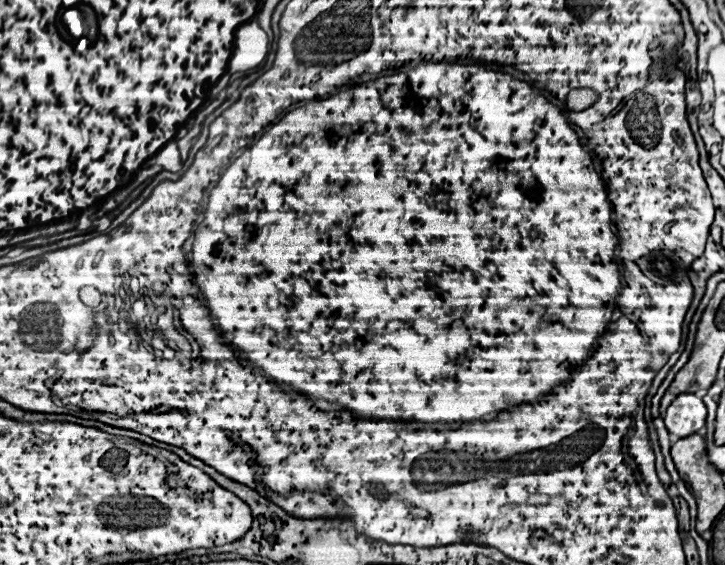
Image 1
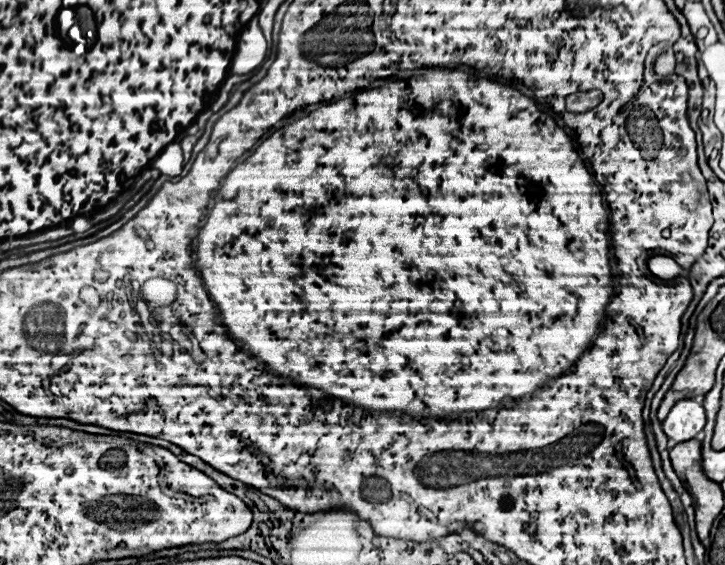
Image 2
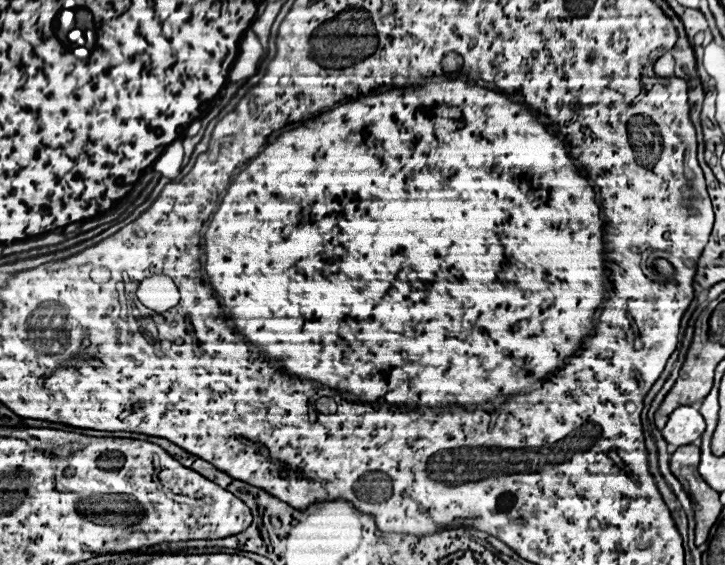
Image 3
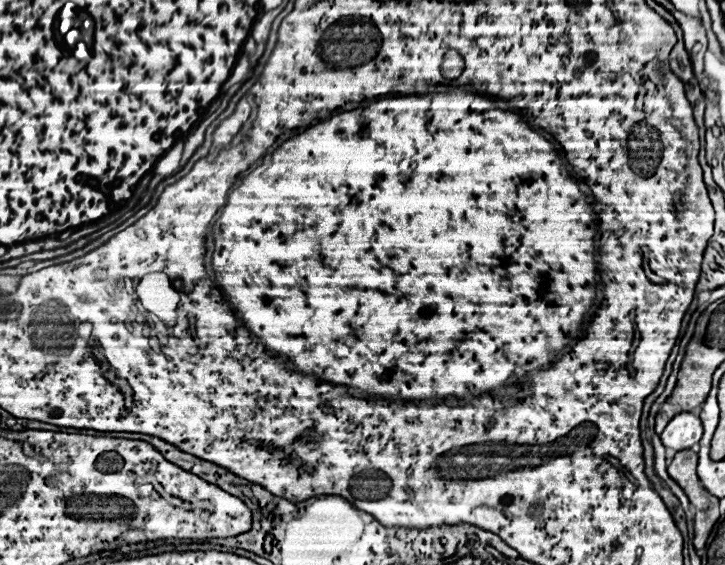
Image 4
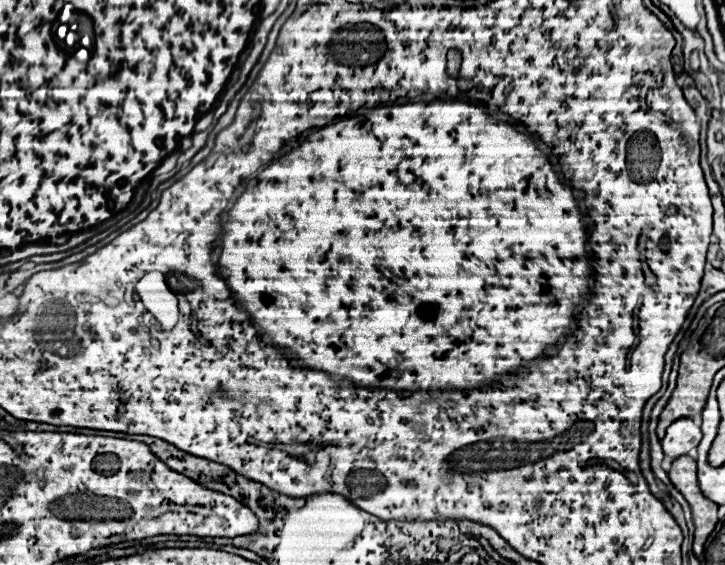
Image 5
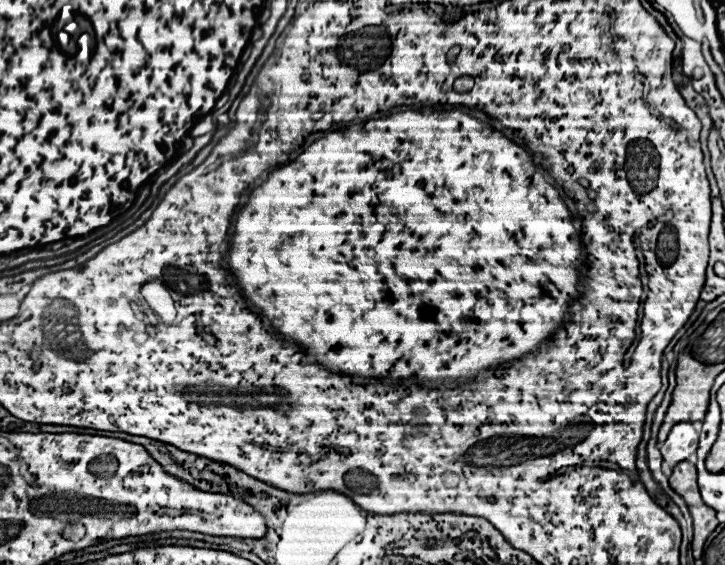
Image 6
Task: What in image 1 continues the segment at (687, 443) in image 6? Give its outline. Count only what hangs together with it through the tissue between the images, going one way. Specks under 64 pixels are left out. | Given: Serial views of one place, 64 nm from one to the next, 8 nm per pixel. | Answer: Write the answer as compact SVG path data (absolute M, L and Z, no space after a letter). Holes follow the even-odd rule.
M684 392L672 400L664 414L668 432L676 436L690 436L706 424L706 406L696 394Z

